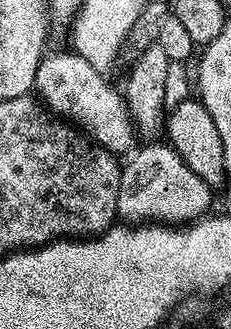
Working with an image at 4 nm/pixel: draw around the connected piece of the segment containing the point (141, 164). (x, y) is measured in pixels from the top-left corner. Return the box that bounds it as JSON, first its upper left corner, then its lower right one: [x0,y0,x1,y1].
[117,142,213,226]

